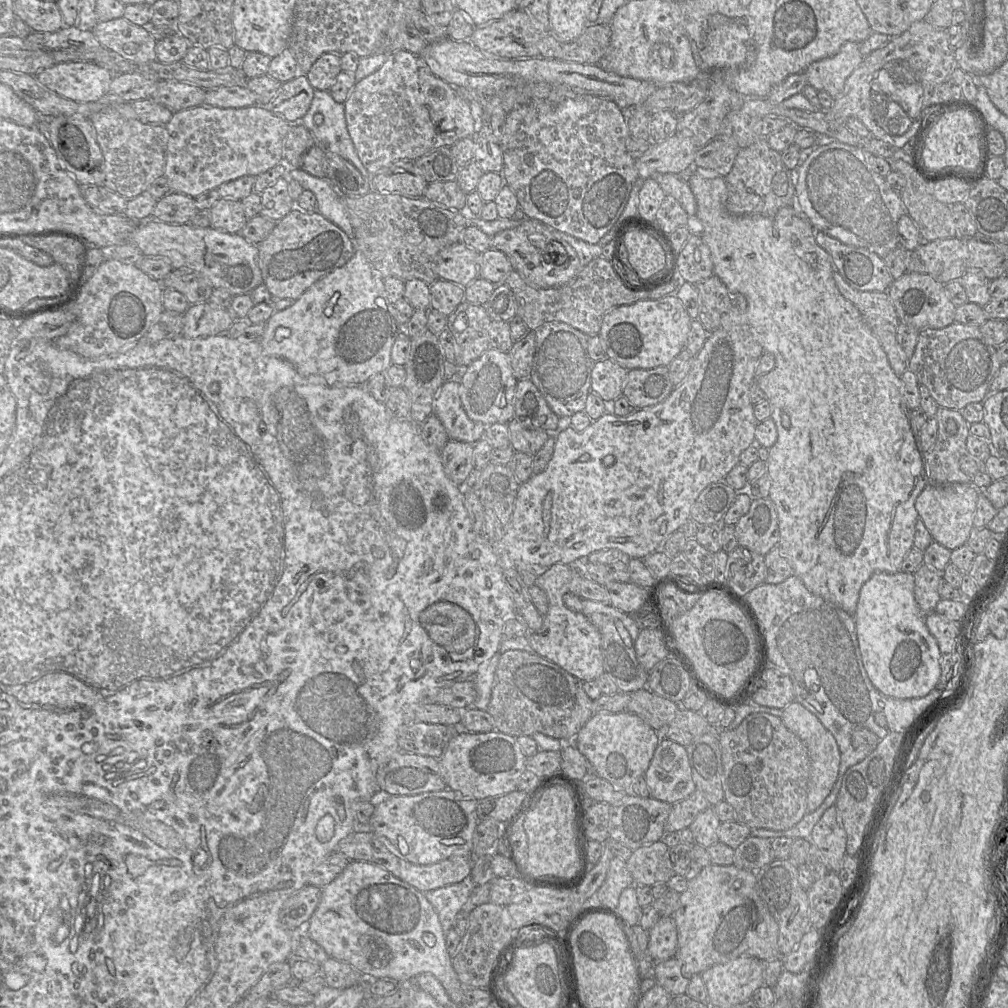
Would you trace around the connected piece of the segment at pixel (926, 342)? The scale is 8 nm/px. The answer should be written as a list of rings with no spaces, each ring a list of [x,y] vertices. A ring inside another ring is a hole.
[[[954,322],[941,329],[919,331],[914,354],[908,361],[908,369],[924,385],[939,407],[961,411],[971,403],[983,403],[990,394],[990,385],[1002,366],[997,348],[986,339],[980,325]]]

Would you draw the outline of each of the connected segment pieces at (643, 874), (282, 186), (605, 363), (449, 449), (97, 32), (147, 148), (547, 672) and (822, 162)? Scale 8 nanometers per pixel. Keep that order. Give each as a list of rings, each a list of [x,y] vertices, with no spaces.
[[[658,840],[633,850],[626,864],[634,885],[653,886],[656,883],[667,883],[675,874],[669,849],[662,840]]]
[[[281,177],[263,190],[261,193],[261,216],[278,222],[296,207],[295,201],[289,195],[288,184],[289,179]]]
[[[606,358],[596,361],[591,373],[591,391],[604,401],[614,401],[623,395],[628,370]]]
[[[449,439],[440,451],[445,473],[457,485],[474,469],[473,448],[472,443]]]
[[[123,16],[98,22],[91,31],[103,47],[118,53],[127,61],[146,63],[156,60],[157,40],[145,27]]]
[[[114,105],[106,106],[89,119],[105,160],[103,186],[129,200],[147,191],[157,178],[164,175],[169,140],[165,125],[145,124],[126,118]]]
[[[523,650],[503,653],[495,672],[491,697],[486,711],[493,718],[494,730],[519,737],[539,732],[564,742],[572,742],[593,713],[593,700],[585,693],[583,681],[546,658]]]
[[[820,139],[795,170],[795,194],[803,216],[811,222],[815,231],[846,245],[866,248],[881,258],[899,247],[898,221],[906,214],[901,195],[872,169],[861,148],[837,140]]]

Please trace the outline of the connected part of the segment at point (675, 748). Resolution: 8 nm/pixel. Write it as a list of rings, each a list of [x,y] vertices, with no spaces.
[[[667,738],[658,743],[644,778],[650,796],[671,805],[696,791],[686,748]]]

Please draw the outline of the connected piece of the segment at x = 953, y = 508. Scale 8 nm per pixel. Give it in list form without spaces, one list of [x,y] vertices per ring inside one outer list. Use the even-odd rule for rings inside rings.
[[[927,484],[915,501],[915,508],[934,541],[954,550],[964,544],[974,528],[979,490],[972,484]]]

